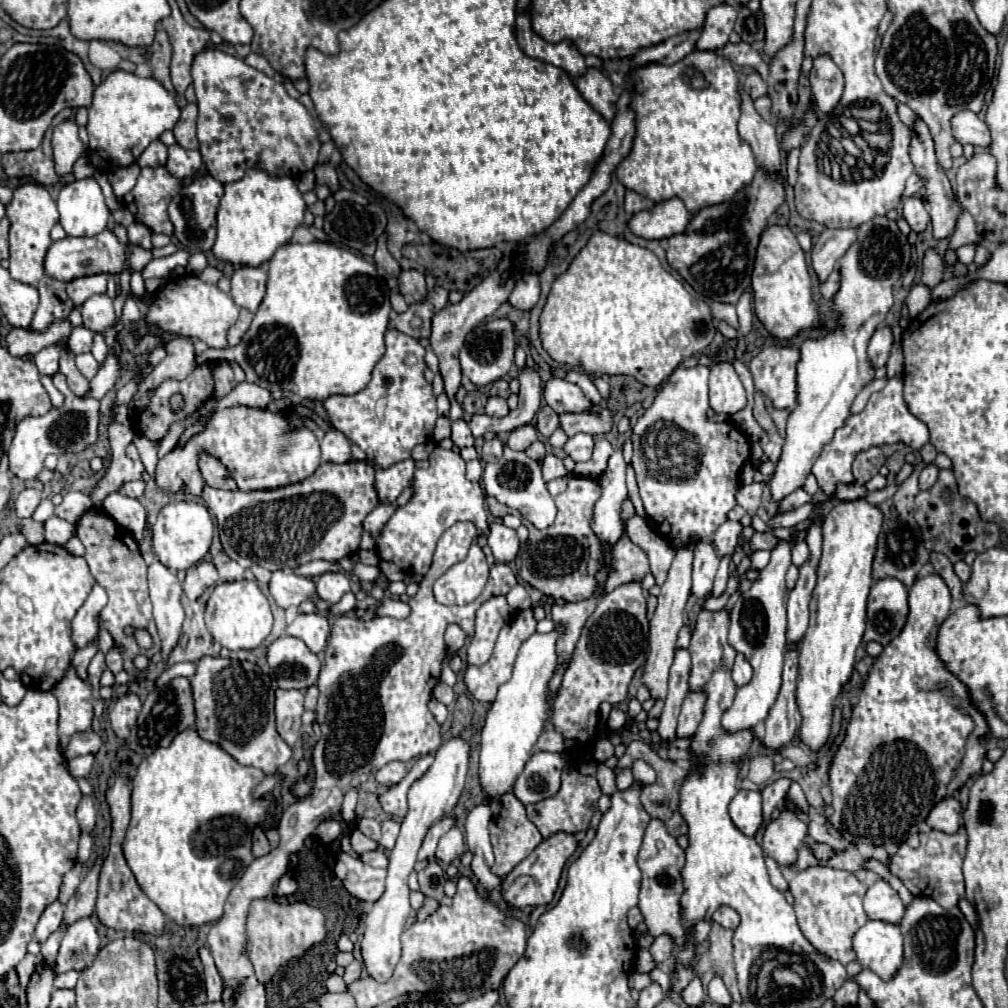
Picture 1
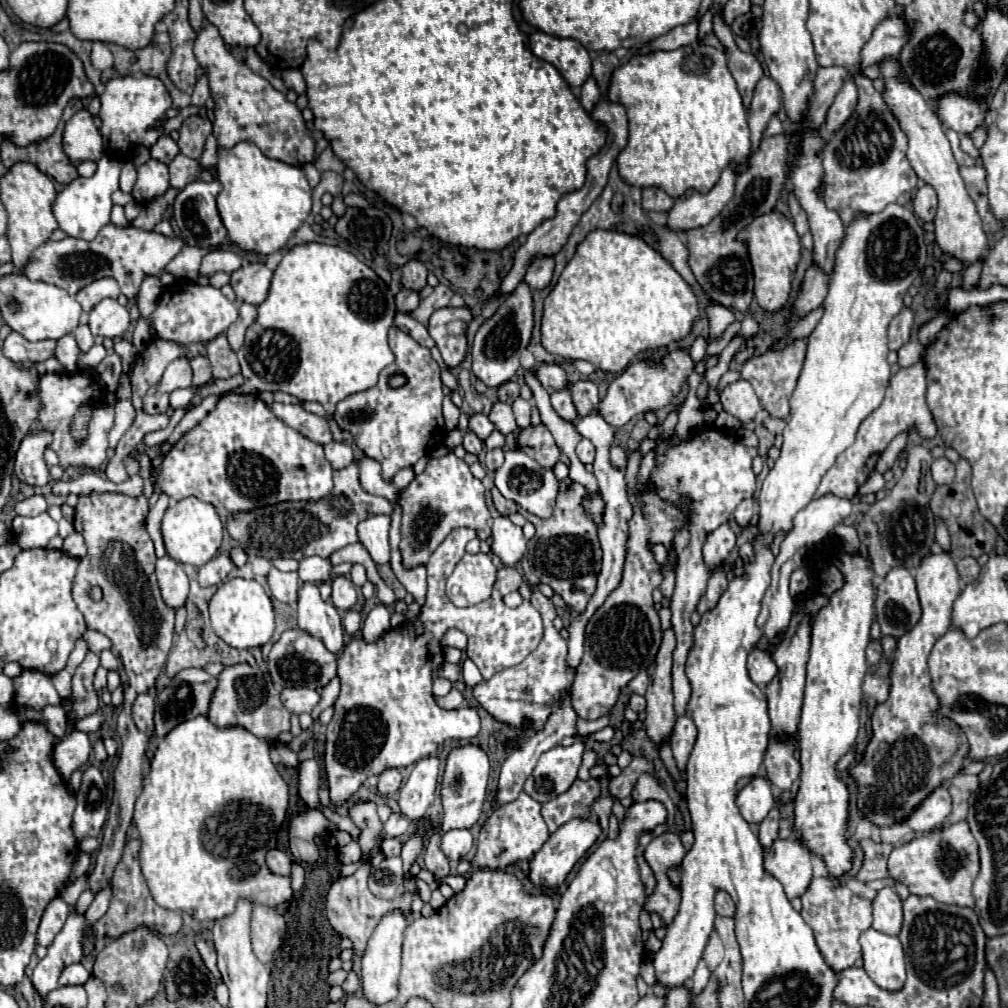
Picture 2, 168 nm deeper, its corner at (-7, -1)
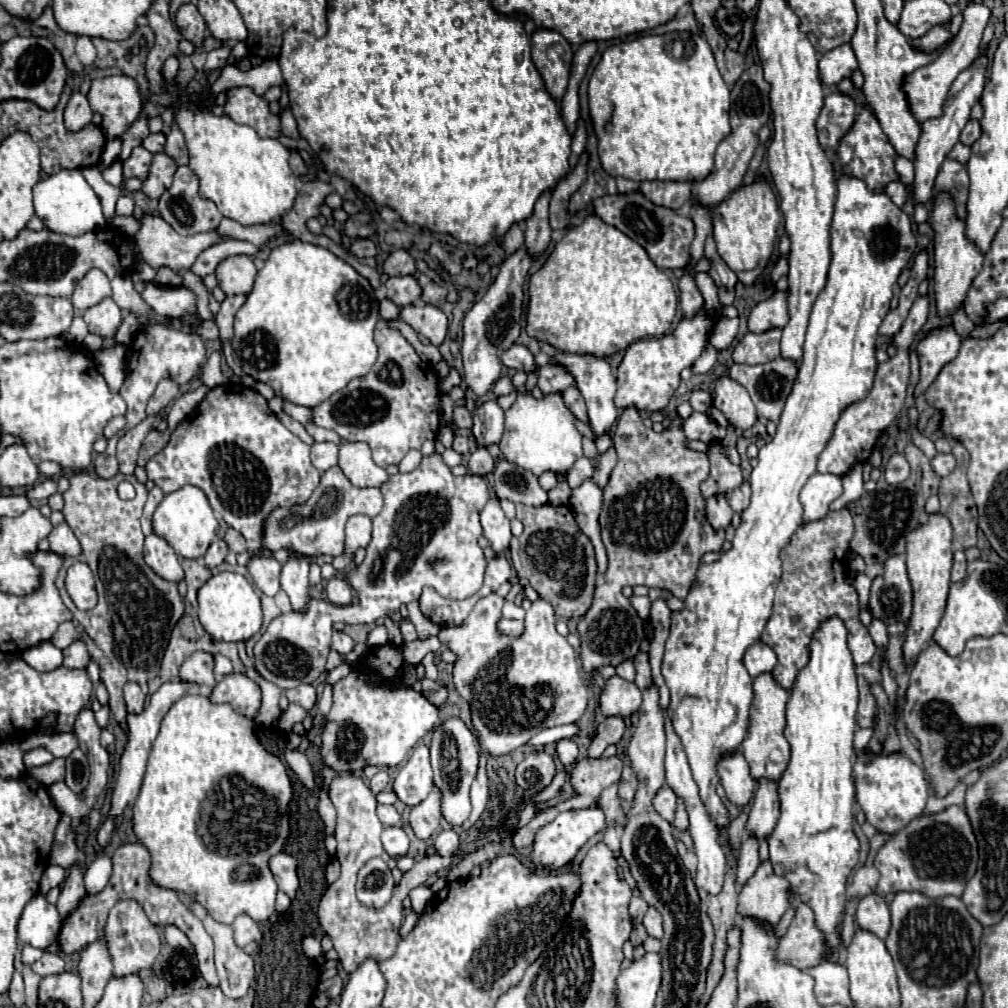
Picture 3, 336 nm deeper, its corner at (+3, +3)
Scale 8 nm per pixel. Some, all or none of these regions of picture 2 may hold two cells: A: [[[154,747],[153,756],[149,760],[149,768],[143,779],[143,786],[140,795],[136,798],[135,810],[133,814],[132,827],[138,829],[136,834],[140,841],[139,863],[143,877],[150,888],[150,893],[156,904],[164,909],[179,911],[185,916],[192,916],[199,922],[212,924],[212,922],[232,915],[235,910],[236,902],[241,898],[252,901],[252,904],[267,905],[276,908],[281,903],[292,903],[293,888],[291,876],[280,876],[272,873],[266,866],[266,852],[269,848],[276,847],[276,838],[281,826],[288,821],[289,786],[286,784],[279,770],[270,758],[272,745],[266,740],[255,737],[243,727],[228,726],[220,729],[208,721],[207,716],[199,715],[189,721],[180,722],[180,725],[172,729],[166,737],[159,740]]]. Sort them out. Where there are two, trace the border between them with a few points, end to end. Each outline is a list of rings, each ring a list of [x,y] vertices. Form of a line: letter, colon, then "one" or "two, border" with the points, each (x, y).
A: one

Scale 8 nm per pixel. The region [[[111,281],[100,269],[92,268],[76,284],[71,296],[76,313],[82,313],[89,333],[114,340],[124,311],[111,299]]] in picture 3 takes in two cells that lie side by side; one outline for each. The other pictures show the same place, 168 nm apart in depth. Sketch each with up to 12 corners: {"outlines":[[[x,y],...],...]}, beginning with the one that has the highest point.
{"outlines":[[[88,270],[71,296],[76,313],[111,298],[102,270]],[[106,298],[82,312],[89,333],[114,340],[124,311]]]}

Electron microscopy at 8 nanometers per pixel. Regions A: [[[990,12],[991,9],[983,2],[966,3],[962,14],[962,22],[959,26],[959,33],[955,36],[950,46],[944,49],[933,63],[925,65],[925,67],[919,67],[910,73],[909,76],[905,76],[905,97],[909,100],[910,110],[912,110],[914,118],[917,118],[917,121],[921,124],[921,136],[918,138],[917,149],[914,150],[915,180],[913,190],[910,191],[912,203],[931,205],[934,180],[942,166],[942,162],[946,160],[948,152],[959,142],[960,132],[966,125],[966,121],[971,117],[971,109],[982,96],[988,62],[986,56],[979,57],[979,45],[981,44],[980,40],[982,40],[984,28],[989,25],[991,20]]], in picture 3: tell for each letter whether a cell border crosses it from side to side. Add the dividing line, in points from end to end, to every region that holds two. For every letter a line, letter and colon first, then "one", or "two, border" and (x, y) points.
A: two, border (979, 57), (951, 83), (942, 105), (941, 114), (923, 120), (920, 123)

